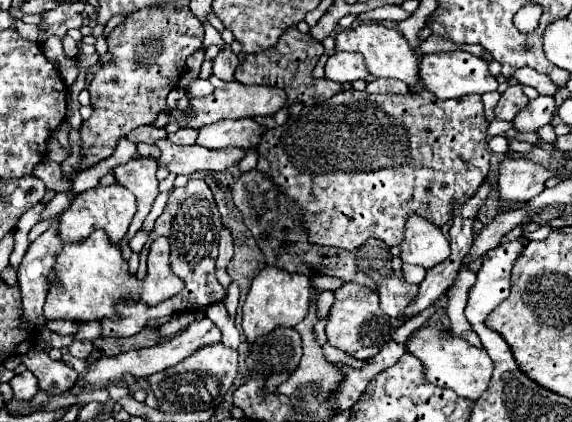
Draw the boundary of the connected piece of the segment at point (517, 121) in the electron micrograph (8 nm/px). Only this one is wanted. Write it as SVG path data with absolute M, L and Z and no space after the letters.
M538 96L528 102L526 108L522 108L514 118L514 128L518 132L534 132L540 126L548 124L554 112L554 98L552 96Z

